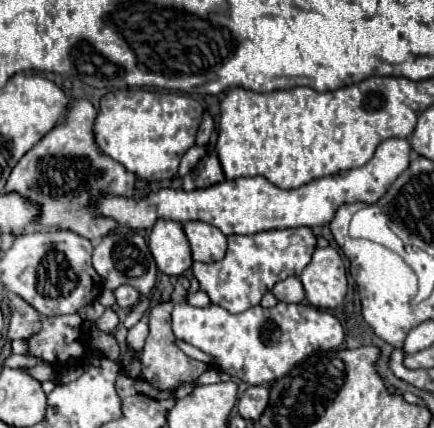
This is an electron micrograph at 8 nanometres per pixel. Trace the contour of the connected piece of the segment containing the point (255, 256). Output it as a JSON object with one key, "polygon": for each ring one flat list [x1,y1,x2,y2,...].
{"polygon":[[308,227,260,231,254,235,228,235,228,251,224,259,202,265,194,263,192,275,198,279,200,291,204,291,214,305,224,307,230,313,242,313,248,307,258,305,262,295,278,281,284,281,290,275,298,277,308,265,308,259,312,259,314,249,316,237]]}

